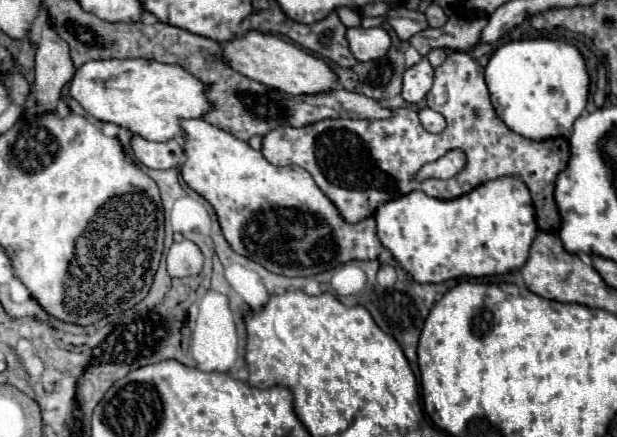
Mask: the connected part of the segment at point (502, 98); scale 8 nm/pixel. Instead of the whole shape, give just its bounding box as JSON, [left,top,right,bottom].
[484,39,588,139]

